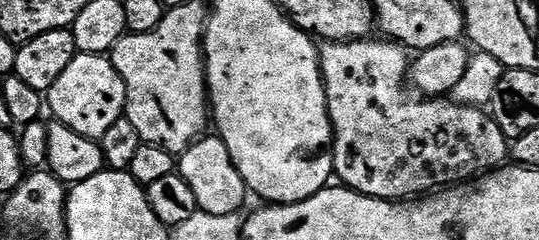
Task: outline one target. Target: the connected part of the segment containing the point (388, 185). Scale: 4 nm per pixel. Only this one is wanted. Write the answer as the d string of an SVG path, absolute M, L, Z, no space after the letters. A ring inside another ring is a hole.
M374 38L351 39L349 43L326 41L320 47L322 80L326 83L326 100L330 110L332 129L334 130L334 175L341 186L351 187L354 191L359 191L368 197L376 197L377 199L409 201L415 197L425 196L427 193L437 192L439 189L449 189L459 183L477 179L479 175L485 175L487 171L495 170L507 162L508 140L506 134L500 129L500 125L496 125L493 115L480 107L460 105L450 97L413 97L414 99L410 99L408 72L412 59L407 48L397 41L381 43L380 40Z

